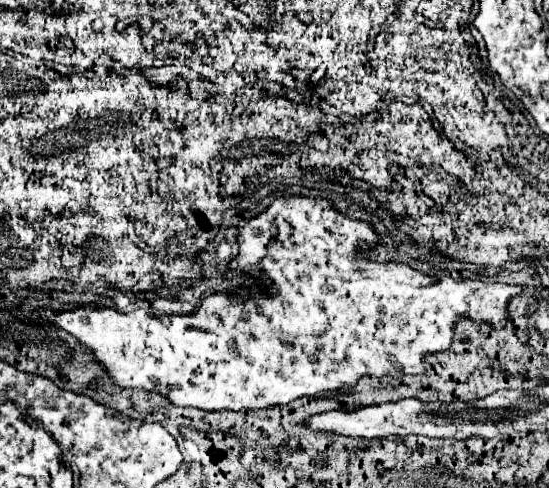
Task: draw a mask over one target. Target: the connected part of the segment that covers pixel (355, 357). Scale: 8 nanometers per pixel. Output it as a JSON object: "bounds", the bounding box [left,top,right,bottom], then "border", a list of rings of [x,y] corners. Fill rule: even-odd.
{"bounds":[39,197,521,411],"border":[[[277,197],[257,217],[250,221],[241,219],[237,229],[237,241],[241,247],[237,259],[233,259],[229,267],[270,280],[271,287],[263,291],[259,307],[209,307],[209,301],[203,301],[193,315],[157,317],[147,309],[119,313],[113,307],[77,307],[61,313],[39,309],[39,315],[55,327],[75,335],[83,347],[91,349],[95,361],[105,369],[111,381],[123,389],[137,387],[155,391],[181,407],[189,405],[205,411],[241,411],[287,405],[305,395],[313,397],[323,391],[353,387],[365,375],[389,375],[395,379],[401,375],[421,375],[425,373],[425,355],[449,349],[455,321],[459,317],[469,317],[475,323],[487,323],[493,329],[503,329],[509,323],[507,299],[521,293],[519,285],[453,279],[449,275],[431,277],[405,263],[379,263],[359,258],[367,251],[378,254],[377,247],[381,245],[379,233],[371,223],[347,217],[325,197]],[[272,227],[278,229],[274,244],[269,243]]]}

